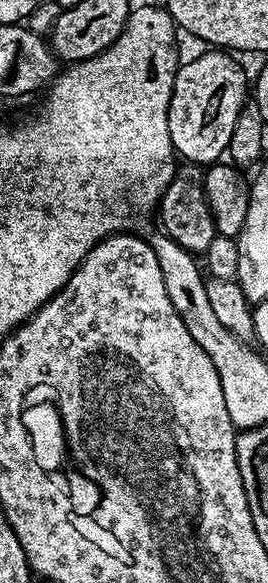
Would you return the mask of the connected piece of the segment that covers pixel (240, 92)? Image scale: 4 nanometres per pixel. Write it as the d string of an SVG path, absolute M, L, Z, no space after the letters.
M205 49L202 55L180 64L169 106L169 128L173 149L182 160L212 165L228 152L235 121L247 98L245 75L232 54Z

